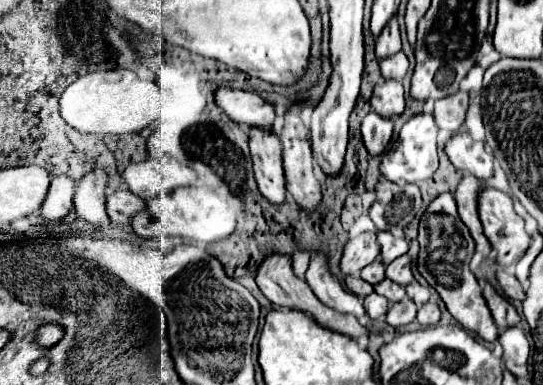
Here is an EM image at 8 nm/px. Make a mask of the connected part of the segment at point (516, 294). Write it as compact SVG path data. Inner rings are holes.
M497 269L495 277L497 277L497 283L501 285L503 293L505 293L509 299L519 299L519 301L525 299L525 293L523 293L523 289L521 289L521 283L517 281L515 275L511 275L511 273L503 271L503 269Z

